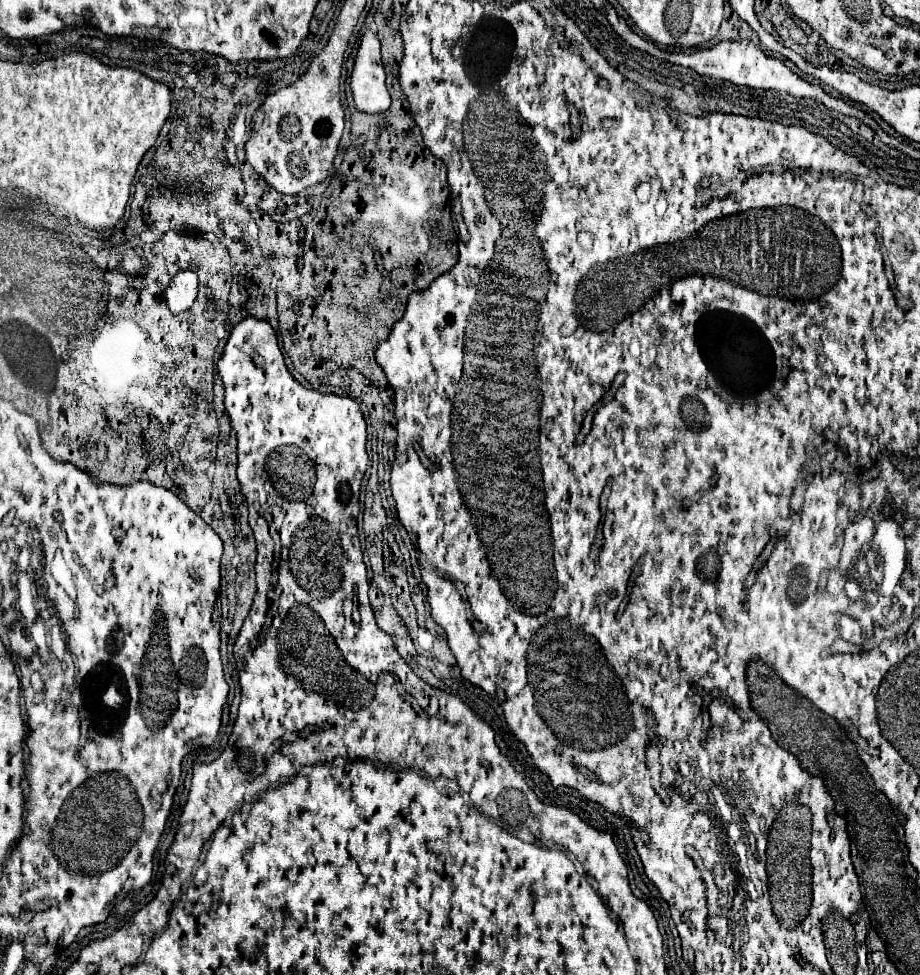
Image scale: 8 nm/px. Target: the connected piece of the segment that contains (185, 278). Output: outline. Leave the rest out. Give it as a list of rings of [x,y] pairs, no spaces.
[[[180,270],[172,276],[162,298],[172,314],[180,314],[194,304],[196,294],[198,294],[198,276],[192,270]]]

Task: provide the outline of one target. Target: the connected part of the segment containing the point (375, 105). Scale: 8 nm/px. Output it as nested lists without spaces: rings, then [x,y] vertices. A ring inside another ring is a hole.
[[[370,30],[362,36],[360,46],[358,48],[358,56],[355,58],[354,67],[350,74],[350,88],[356,108],[360,112],[366,114],[382,114],[390,108],[390,94],[386,90],[386,74],[382,68],[382,60],[380,60],[380,40],[376,34],[372,34]]]

